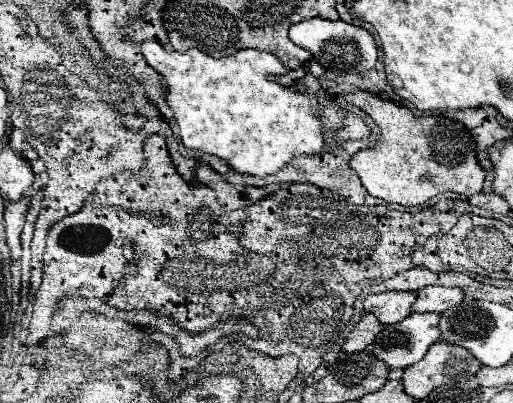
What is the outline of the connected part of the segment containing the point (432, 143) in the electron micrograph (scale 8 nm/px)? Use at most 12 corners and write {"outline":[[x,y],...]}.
{"outline":[[369,92],[381,130],[349,162],[371,196],[421,206],[481,192],[473,138]]}

